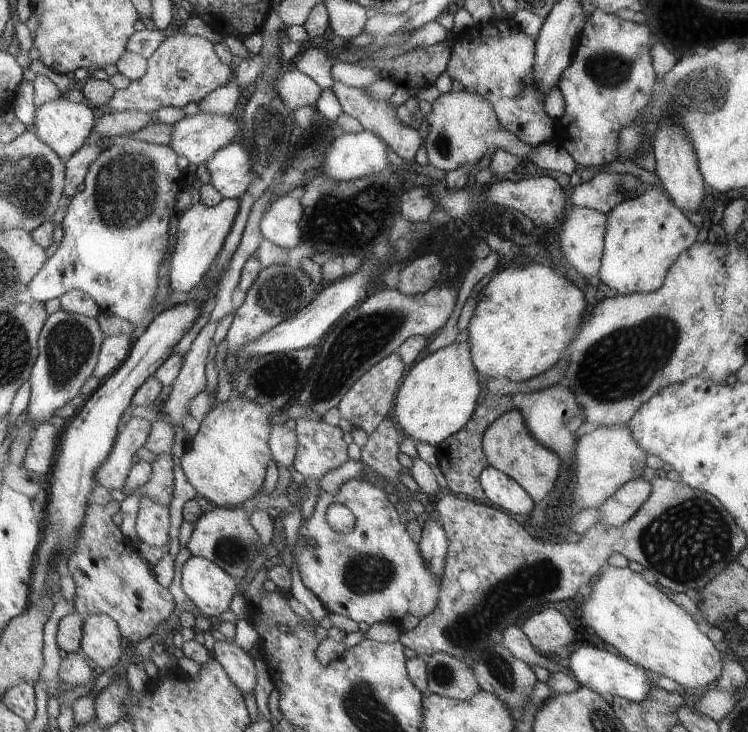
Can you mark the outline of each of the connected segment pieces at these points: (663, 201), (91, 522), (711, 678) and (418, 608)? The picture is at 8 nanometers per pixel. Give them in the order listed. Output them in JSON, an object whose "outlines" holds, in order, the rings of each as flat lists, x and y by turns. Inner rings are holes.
{"outlines":[[[641,184,635,196,617,204,609,214,605,232,605,248,597,276,619,294,649,294,665,284,669,268,675,260,695,244,699,228,685,218,671,202,669,194]],[[89,504,87,510,87,518,79,530,79,542,77,546,71,550,69,556,69,564,67,564,67,574,75,580,75,610,81,612,85,618,95,616,95,614,107,614,113,616,119,626,121,632,125,636,127,642,131,644,139,644,141,640,149,638,155,628,165,622,177,608,175,608,175,600,169,588,165,588,159,580,155,580,155,574,151,570,151,566,147,562,143,562,143,558,137,554,133,544,125,544,125,536,121,534,121,528,113,522,113,514,119,512,119,504,111,504,111,506,99,506,99,504]],[[605,566,591,582,591,598,581,606,583,618,589,624,589,628,597,634,599,640,613,646,621,656,625,656,631,664,643,666,645,670,651,670,659,676,667,676,675,680,681,686,681,692,703,692,705,688,711,688,717,676,721,672,721,656,711,644,711,640,705,636,705,630,693,620,693,614,689,608,675,606,659,588,649,586,637,572,631,572,629,568,613,568]],[[359,478,355,480,347,480,337,494,327,494,321,492,315,512,311,514,311,518,299,528,297,536,303,536,309,540,309,544,301,544,299,548,295,548,293,544,293,556,295,556,295,564,299,566,299,574,301,580,305,584,305,588,309,588,329,612,347,616,351,620,365,622,369,626,373,624,401,624,401,618,405,614,411,616,427,616,431,614,431,610,437,606,437,596,439,596,439,576,435,578,429,568,425,566,425,560,421,558,421,548,417,548,415,542,411,542,411,538,407,536,405,528,399,524,399,512,395,512,393,504,387,502,387,494,367,482,359,482],[331,504,341,504,347,506,351,510,351,514,355,516,355,526,347,532,347,534,339,534,327,514]]]}

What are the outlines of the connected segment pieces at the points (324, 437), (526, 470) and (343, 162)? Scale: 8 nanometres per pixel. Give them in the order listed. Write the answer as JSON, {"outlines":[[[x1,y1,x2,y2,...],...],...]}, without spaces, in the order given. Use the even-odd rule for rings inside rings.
{"outlines":[[[297,420,297,434,299,434,299,454,293,464,295,472,301,472,305,478,323,478,329,470,341,468,349,456,347,456,347,444,343,442,343,432,339,426,331,426,323,420]],[[519,410,507,412,503,416,499,416,483,434,483,452,485,458,489,462,491,468,497,468,499,472,507,474,509,478,513,478,515,482,519,482,519,486,525,488,525,492,533,498,533,502,539,502,541,498,545,498,549,494,555,482,555,478,559,478,559,454,547,450,541,442,537,442,531,432,525,426,525,420,521,416]],[[365,130,333,138,325,152,327,162,319,172,329,174,337,182,373,176,385,172,389,166,385,144,379,140,379,136]]]}

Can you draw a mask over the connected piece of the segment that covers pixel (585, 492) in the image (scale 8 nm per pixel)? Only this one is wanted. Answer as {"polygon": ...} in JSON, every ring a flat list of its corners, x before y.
{"polygon":[[593,426,587,430,581,430,577,446,575,446,575,456,577,456,577,470,575,470,575,488,571,494,573,506,587,510,587,508,597,508,605,500,609,500,621,486,627,482,641,478,641,472,645,466,645,456,647,452,633,440,631,428,629,426]]}

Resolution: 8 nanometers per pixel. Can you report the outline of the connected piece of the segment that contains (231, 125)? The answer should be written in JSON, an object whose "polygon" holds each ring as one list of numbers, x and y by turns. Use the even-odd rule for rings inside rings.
{"polygon":[[229,114,185,116,173,126,175,132,169,146,197,166,209,162,219,150,233,144,239,132,243,132,237,120]]}

